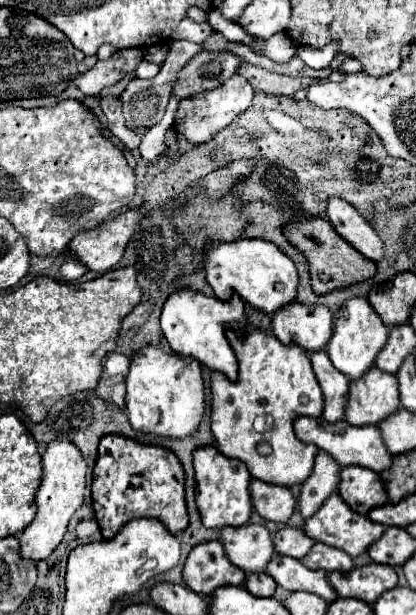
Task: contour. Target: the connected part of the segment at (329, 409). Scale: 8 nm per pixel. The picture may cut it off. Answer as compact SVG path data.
M326 351L322 353L310 353L310 361L316 373L316 379L320 383L322 395L324 395L324 409L322 419L336 423L344 419L344 405L348 401L348 377L340 373Z

